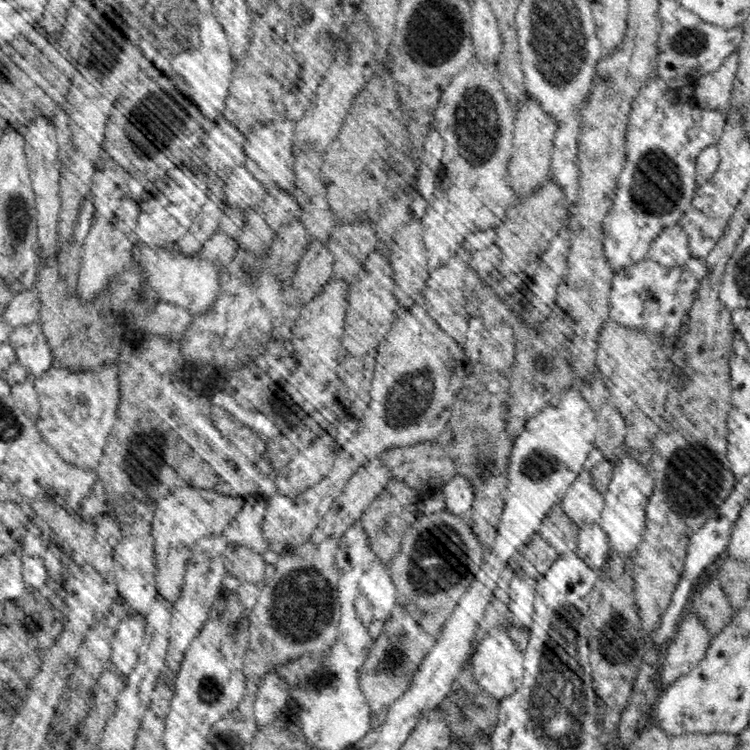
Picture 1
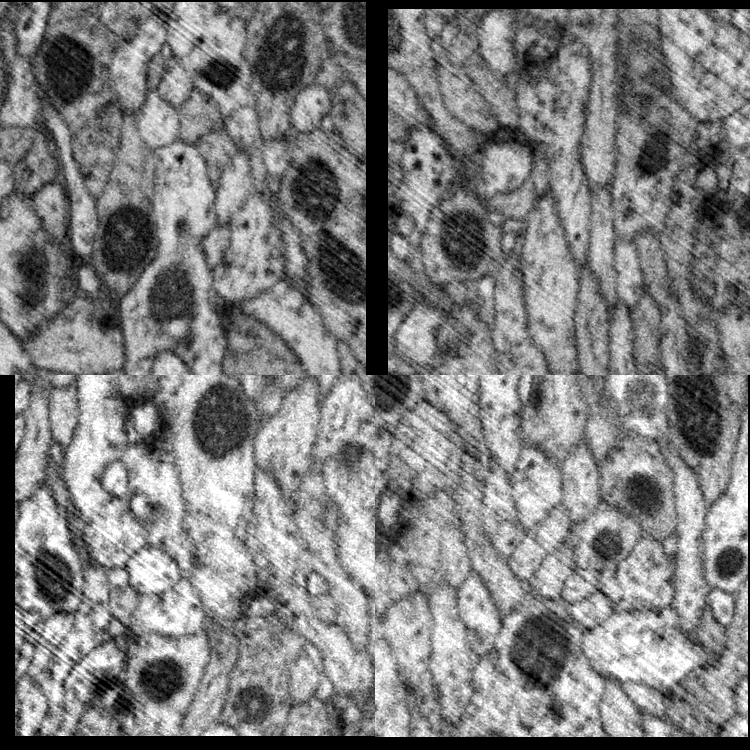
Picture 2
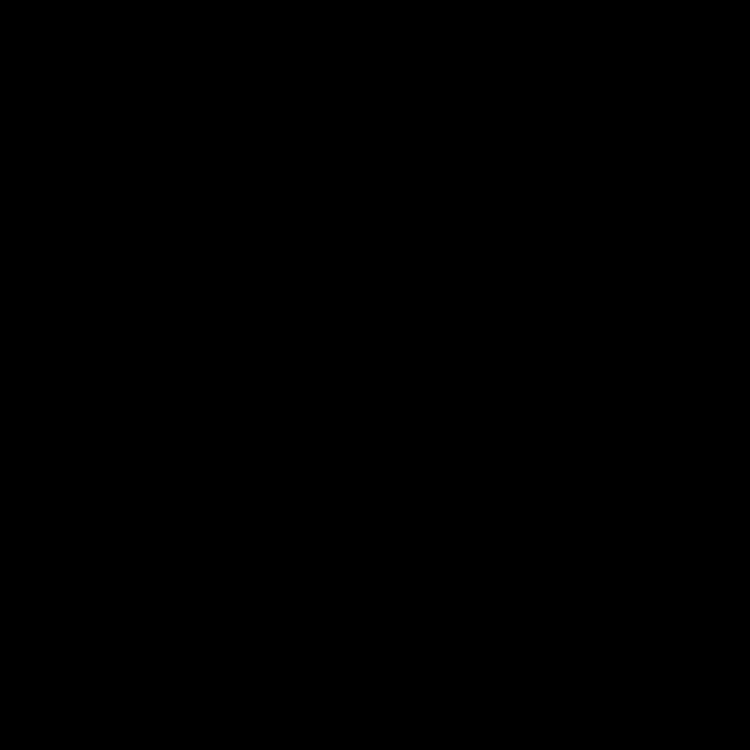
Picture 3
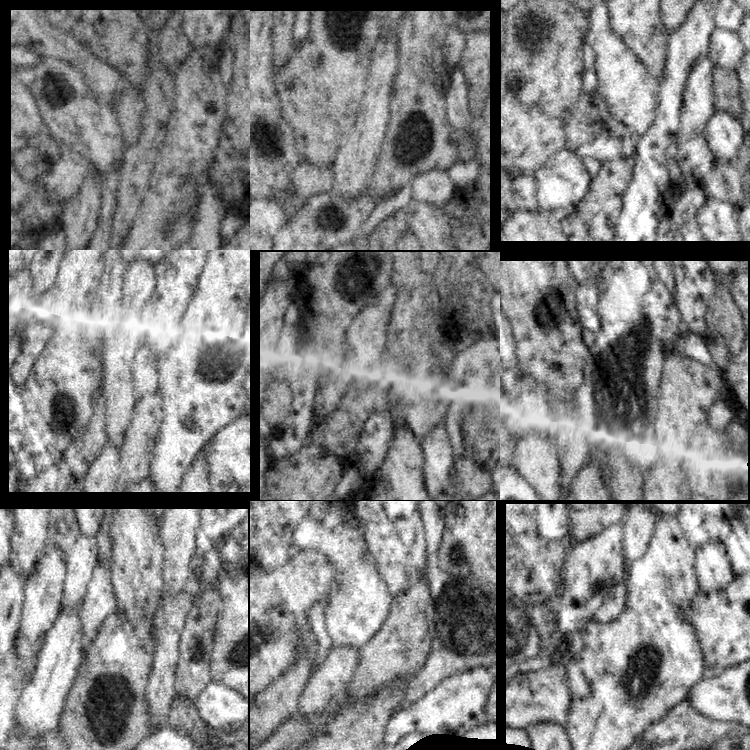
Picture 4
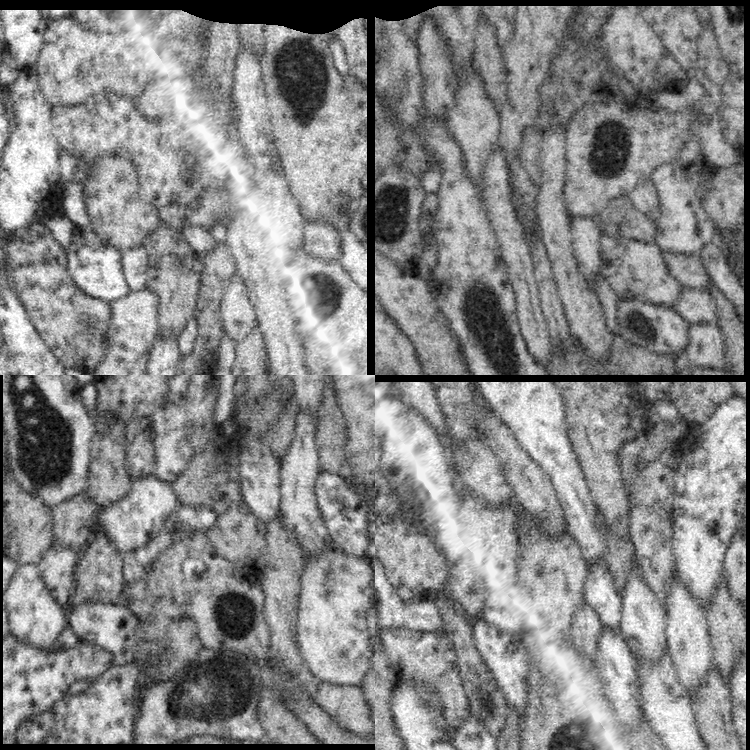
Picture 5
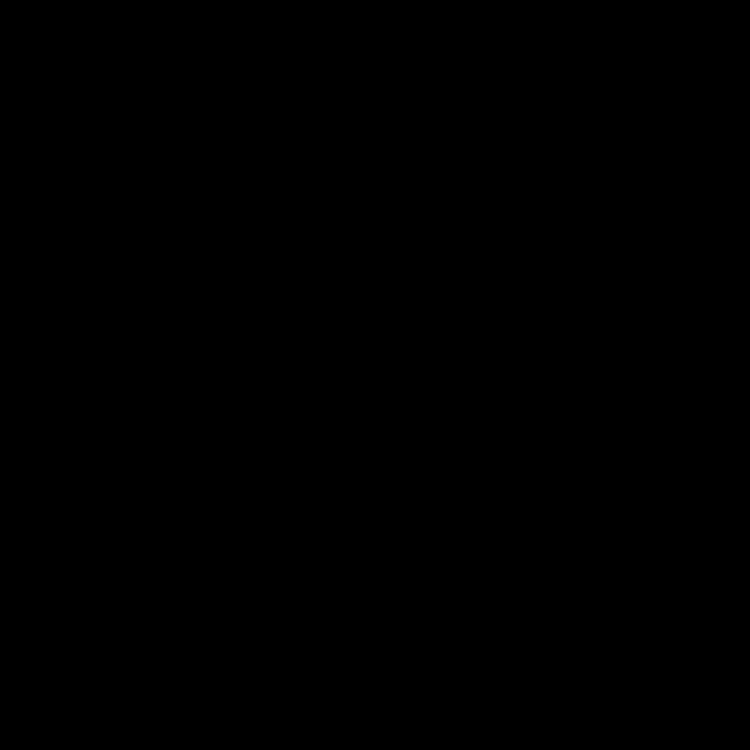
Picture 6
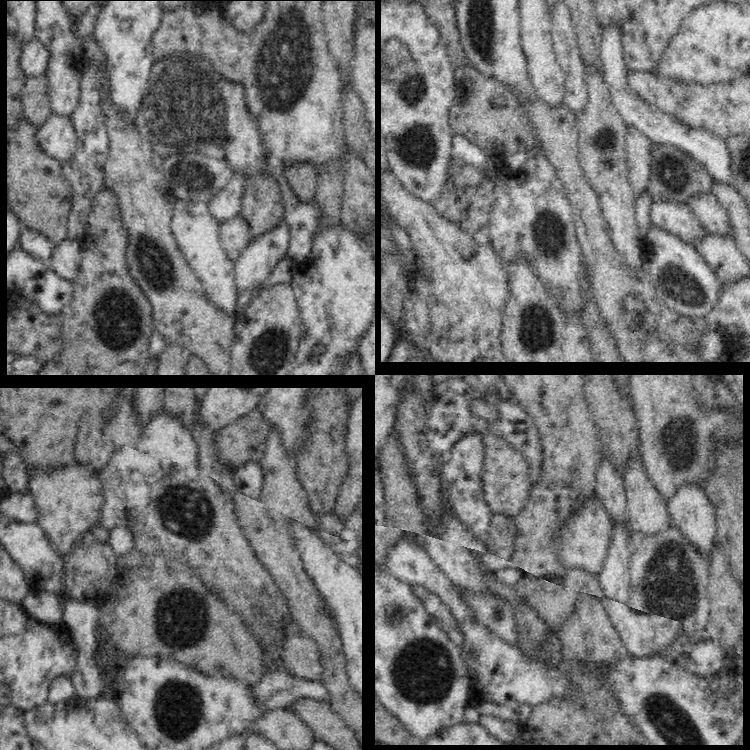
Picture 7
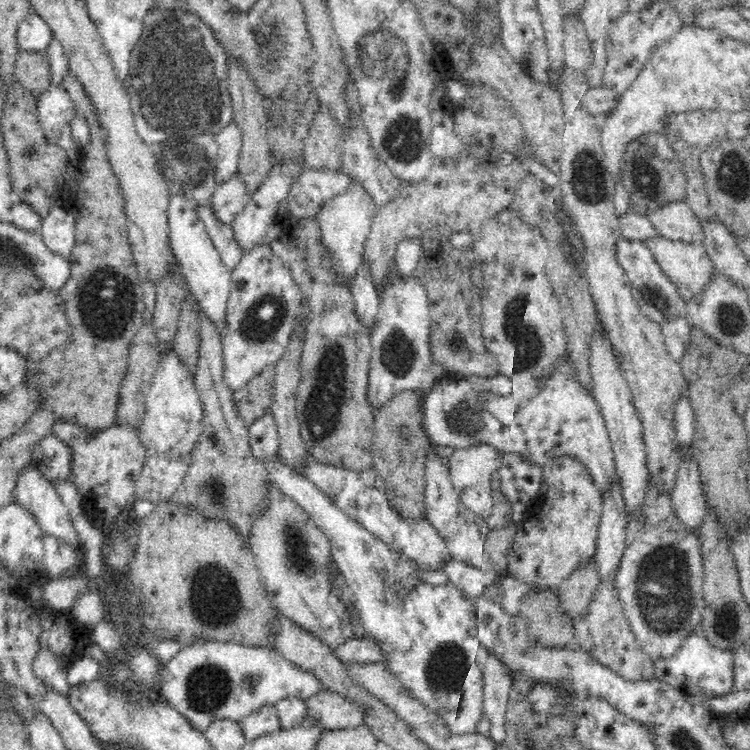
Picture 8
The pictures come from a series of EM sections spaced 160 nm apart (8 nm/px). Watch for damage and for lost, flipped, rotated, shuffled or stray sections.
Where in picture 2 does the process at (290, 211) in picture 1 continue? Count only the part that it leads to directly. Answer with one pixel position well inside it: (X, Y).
(544, 537)

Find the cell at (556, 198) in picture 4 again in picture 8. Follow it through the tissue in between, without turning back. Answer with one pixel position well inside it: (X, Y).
(207, 279)

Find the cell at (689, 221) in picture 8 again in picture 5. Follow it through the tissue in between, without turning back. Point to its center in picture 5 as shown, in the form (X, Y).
(687, 269)

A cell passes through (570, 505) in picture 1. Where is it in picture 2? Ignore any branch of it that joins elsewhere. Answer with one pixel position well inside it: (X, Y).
(175, 86)

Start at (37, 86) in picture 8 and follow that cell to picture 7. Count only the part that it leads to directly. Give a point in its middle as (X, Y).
(34, 96)

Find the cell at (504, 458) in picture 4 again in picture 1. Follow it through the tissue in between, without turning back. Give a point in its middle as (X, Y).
(559, 531)

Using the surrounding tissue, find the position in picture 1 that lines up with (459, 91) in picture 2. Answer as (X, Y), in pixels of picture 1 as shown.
(321, 457)

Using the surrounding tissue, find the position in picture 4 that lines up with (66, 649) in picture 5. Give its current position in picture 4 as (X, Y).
(631, 585)

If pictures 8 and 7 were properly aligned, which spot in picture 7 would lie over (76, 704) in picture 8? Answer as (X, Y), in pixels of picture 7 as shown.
(48, 725)

